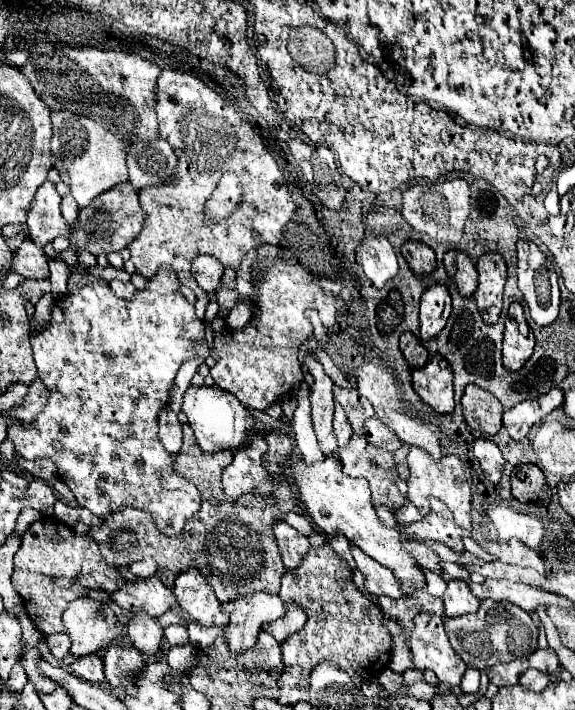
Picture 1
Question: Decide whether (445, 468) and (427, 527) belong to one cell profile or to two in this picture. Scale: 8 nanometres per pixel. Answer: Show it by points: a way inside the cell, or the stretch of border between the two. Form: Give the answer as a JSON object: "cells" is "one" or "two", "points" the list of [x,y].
{"cells":"two","points":[[424,516],[430,511],[429,497],[434,497],[441,500],[450,509],[455,523],[462,528]]}

